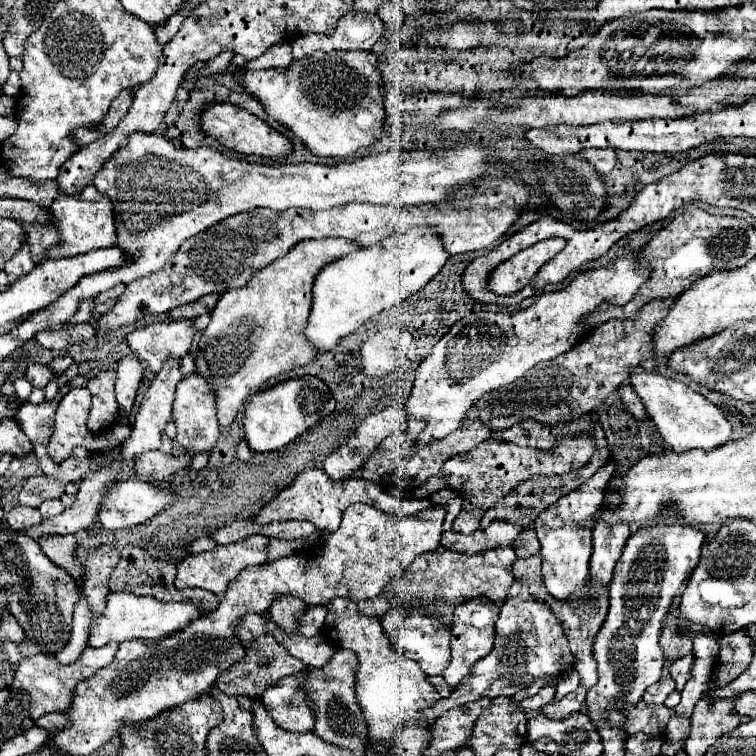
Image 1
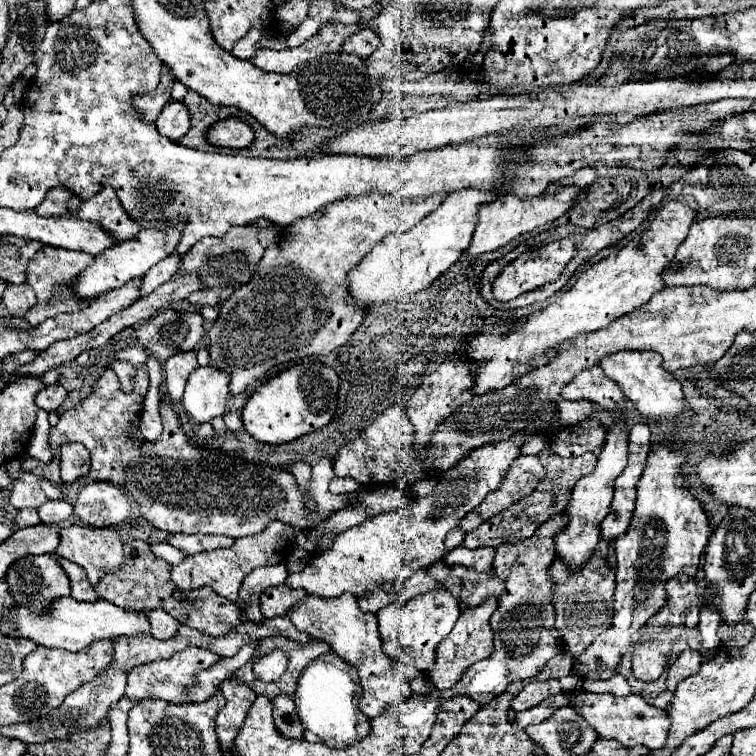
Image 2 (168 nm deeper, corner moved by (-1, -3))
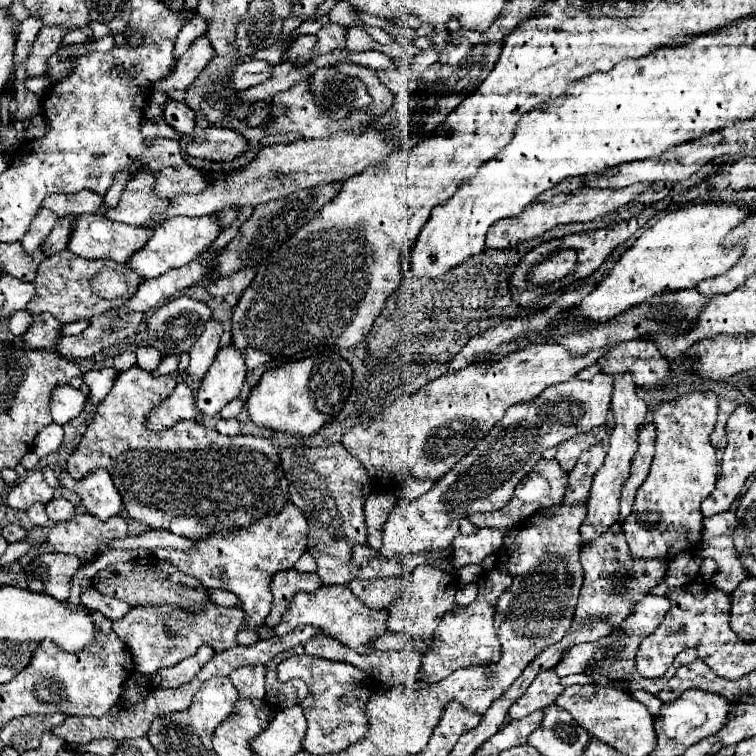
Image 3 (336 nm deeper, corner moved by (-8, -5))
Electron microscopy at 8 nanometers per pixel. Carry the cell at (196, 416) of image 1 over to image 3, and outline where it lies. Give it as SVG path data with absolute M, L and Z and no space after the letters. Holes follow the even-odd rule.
M234 345L222 347L196 393L198 411L214 417L228 401L236 399L246 379L246 371L244 355Z

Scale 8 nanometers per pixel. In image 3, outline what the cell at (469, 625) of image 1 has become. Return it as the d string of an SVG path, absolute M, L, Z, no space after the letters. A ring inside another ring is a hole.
M490 571L478 579L478 595L466 607L456 607L446 617L442 617L438 629L434 631L434 643L422 655L422 665L416 675L418 681L436 683L448 677L456 667L464 665L492 665L500 661L500 641L494 629L494 607L498 597L512 585L512 577L506 571Z

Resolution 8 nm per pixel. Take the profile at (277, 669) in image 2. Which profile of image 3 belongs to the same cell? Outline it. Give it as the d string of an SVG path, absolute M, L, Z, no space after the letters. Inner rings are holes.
M294 655L278 665L278 679L302 679L310 689L310 695L300 703L308 721L306 737L302 743L308 753L340 753L366 735L368 719L364 715L364 707L370 697L370 689L366 687L366 675L360 669L354 669L348 663L318 659L312 655Z

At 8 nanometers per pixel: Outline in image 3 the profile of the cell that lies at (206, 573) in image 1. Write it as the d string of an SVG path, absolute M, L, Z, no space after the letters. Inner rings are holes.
M286 503L280 513L258 517L246 529L232 529L232 531L214 531L210 537L198 539L194 551L180 551L180 549L156 549L154 555L158 559L170 561L182 573L190 573L208 589L226 589L232 591L238 599L242 599L242 611L246 619L246 629L238 633L238 645L248 647L258 641L258 629L264 625L264 617L270 613L272 593L270 581L272 575L284 569L292 569L298 557L306 551L306 533L308 523L304 513L294 505Z

